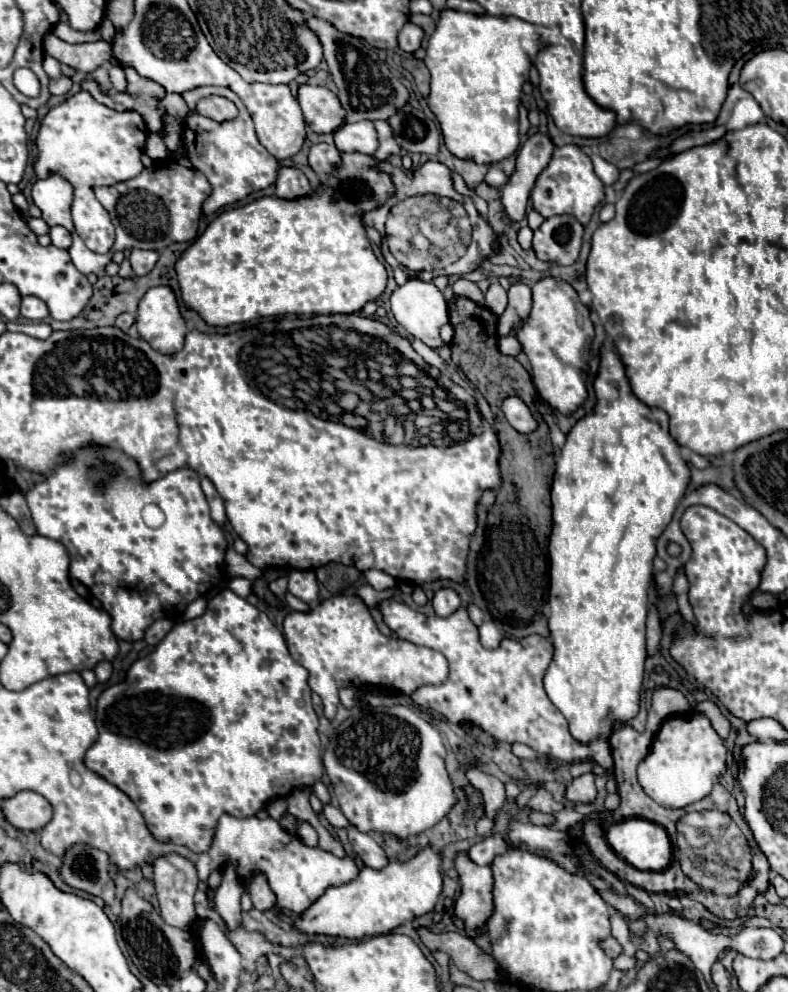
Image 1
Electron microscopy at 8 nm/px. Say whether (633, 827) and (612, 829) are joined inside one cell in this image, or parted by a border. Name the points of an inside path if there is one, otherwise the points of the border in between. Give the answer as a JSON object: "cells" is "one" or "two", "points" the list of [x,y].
{"cells":"one","points":[[618,835]]}

